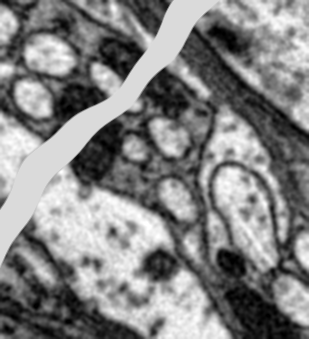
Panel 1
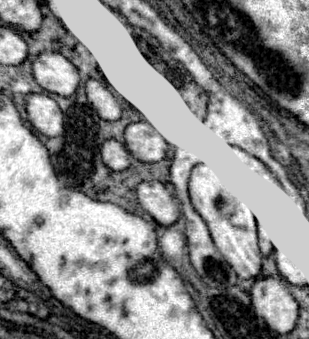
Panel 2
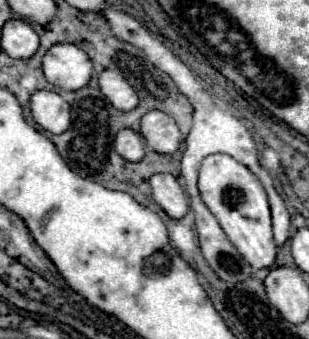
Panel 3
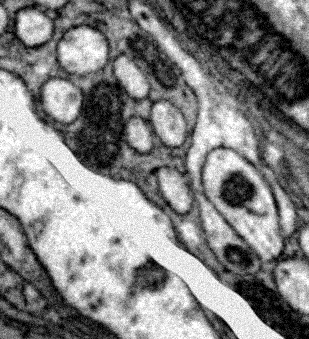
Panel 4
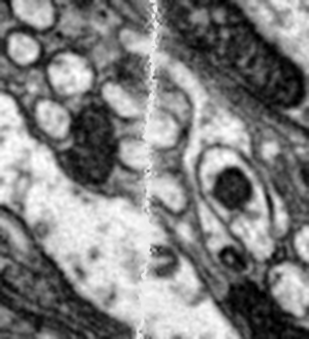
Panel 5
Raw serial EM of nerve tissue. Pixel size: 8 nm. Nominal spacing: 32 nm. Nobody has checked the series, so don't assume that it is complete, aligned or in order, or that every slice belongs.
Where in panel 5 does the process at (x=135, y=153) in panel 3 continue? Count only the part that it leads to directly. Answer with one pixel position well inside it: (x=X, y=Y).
(x=132, y=152)

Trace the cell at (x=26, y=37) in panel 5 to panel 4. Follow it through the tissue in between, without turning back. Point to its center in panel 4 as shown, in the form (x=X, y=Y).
(x=32, y=26)

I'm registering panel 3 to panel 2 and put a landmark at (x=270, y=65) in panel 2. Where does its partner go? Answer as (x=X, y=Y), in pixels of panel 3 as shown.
(x=261, y=72)

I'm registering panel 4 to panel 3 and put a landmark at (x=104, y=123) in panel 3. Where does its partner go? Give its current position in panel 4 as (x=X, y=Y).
(x=116, y=110)

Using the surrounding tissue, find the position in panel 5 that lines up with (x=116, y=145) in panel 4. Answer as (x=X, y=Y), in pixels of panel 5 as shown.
(x=107, y=163)

